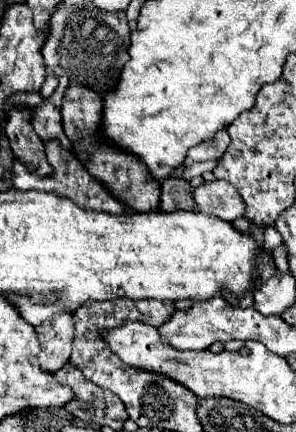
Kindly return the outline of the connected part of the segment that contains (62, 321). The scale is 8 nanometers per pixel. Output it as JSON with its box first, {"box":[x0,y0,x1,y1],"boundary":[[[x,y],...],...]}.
{"box":[37,311,75,373],"boundary":[[[59,311],[57,315],[49,317],[43,325],[37,327],[37,337],[41,347],[37,359],[43,371],[55,373],[69,361],[73,335],[75,335],[75,325],[71,311]]]}

